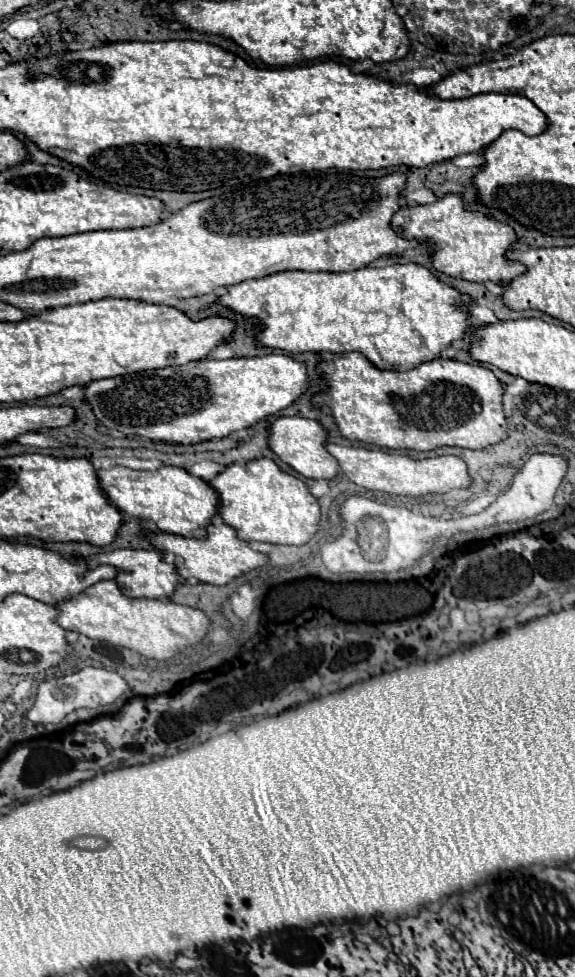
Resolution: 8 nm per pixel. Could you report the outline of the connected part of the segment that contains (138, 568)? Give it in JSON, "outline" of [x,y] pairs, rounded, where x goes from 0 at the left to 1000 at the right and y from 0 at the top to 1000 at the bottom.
{"outline":[[[202,562],[202,564],[188,564],[188,566],[170,566],[160,570],[146,572],[153,582],[170,580],[174,576],[188,576],[195,580],[205,582],[198,595],[205,597],[209,605],[219,611],[254,611],[254,613],[292,613],[303,605],[303,601],[313,597],[313,591],[306,589],[303,578],[282,574],[278,566],[268,562]]]}

